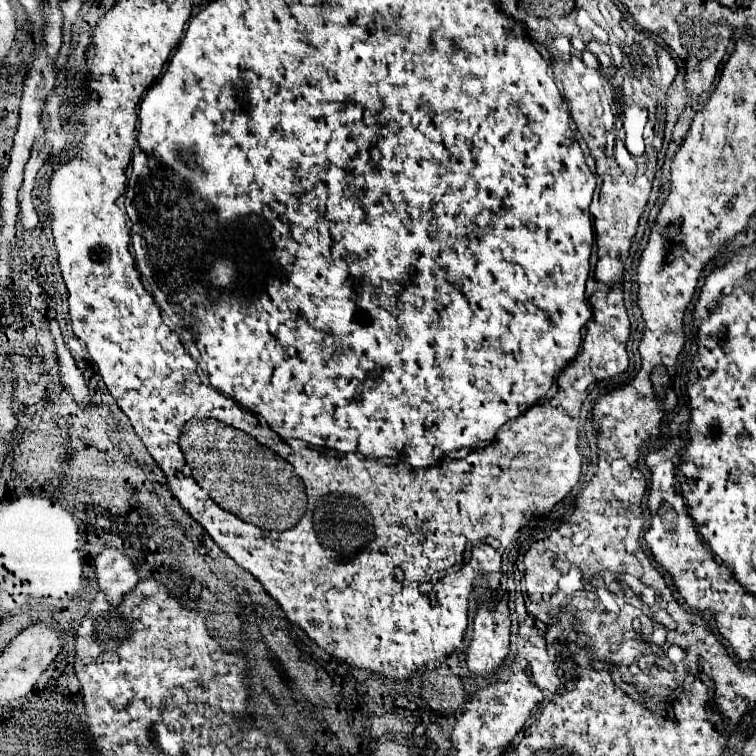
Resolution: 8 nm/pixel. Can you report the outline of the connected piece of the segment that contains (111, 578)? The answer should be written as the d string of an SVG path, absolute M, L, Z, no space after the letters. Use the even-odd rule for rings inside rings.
M106 548L96 562L96 580L102 592L106 592L108 602L118 606L126 594L130 594L140 582L134 562L116 548Z

